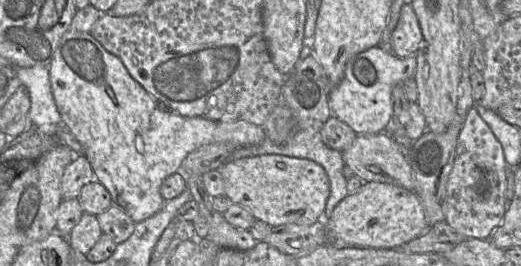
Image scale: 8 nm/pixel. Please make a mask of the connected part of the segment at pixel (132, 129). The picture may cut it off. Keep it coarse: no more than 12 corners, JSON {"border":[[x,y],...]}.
{"border":[[90,33],[48,66],[94,179],[135,223],[203,145],[259,145],[247,121],[160,105]]}

